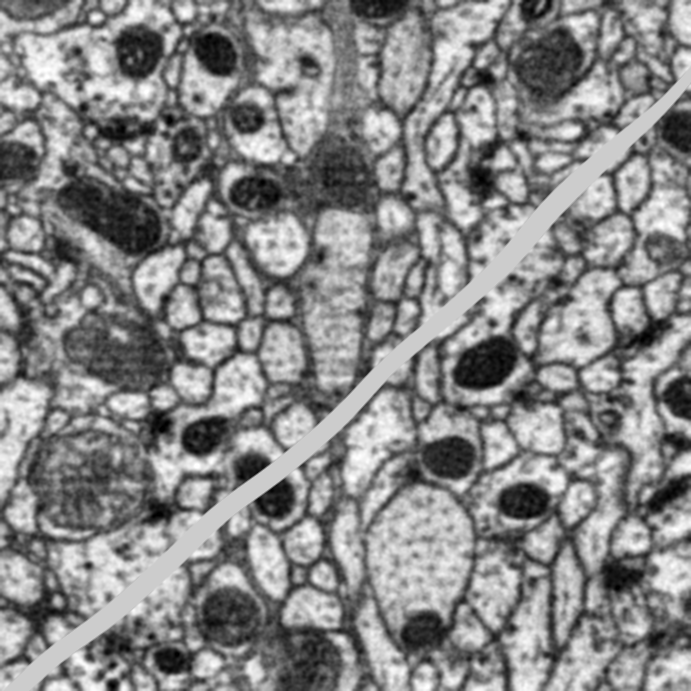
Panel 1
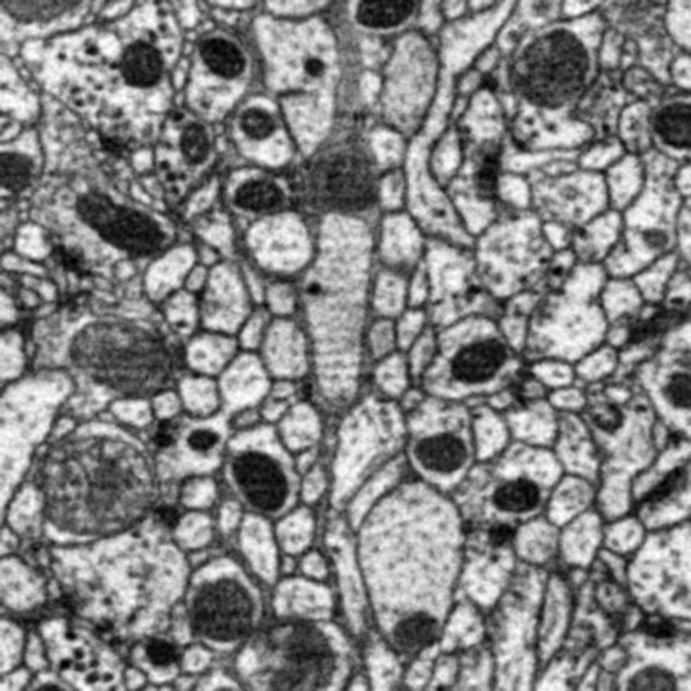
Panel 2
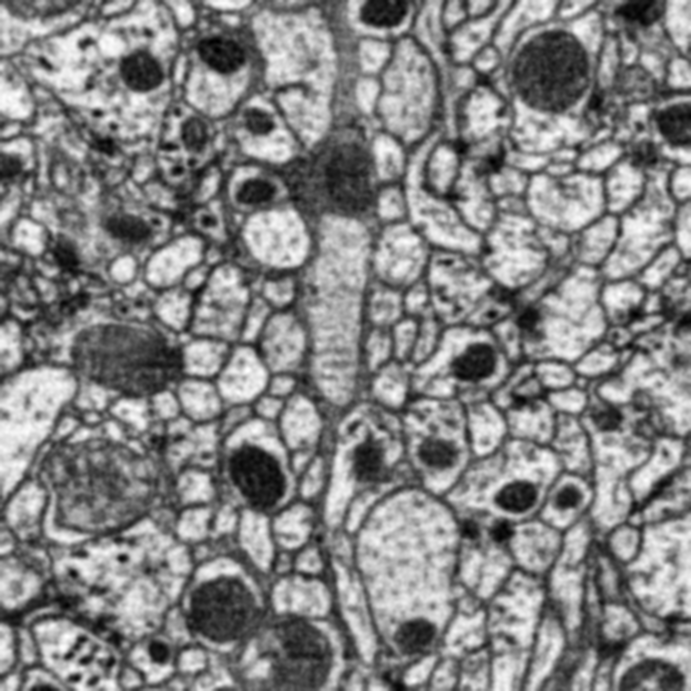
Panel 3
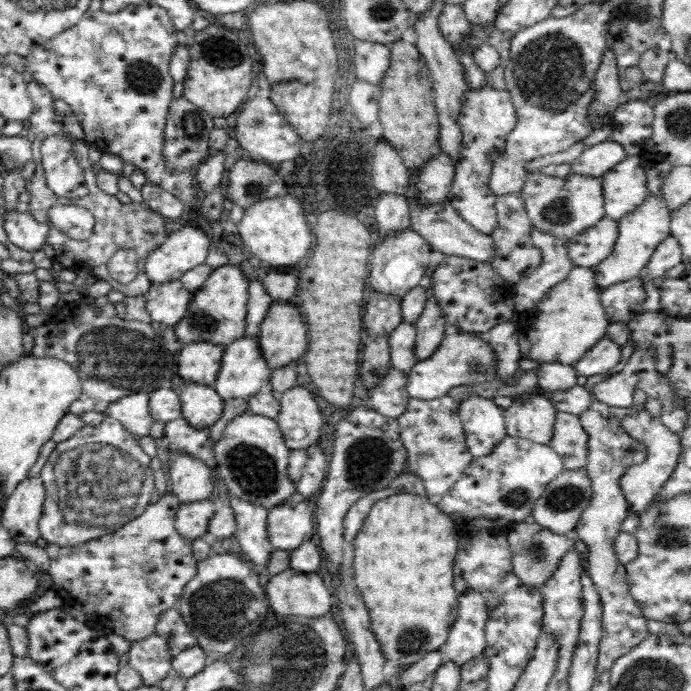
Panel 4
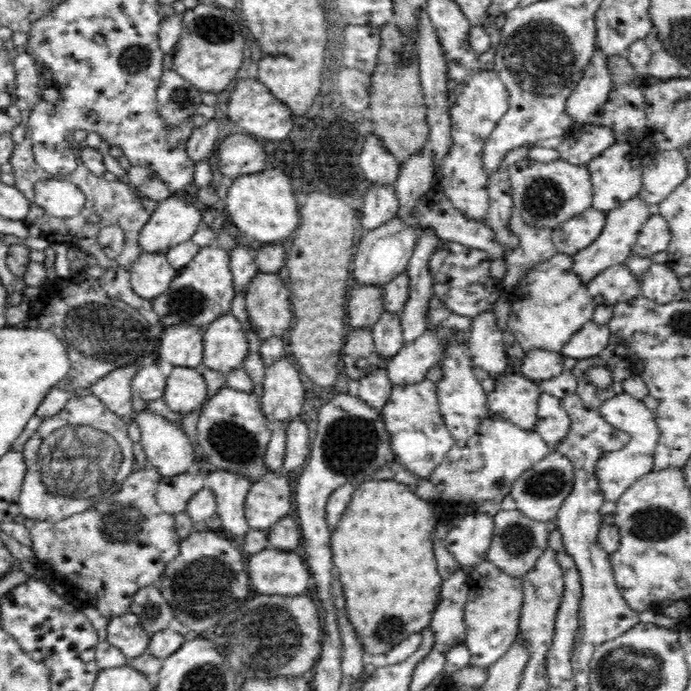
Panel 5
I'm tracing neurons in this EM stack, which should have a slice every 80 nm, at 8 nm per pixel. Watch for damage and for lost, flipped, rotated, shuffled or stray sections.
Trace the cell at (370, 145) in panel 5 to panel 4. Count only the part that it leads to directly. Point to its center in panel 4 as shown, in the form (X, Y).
(390, 176)

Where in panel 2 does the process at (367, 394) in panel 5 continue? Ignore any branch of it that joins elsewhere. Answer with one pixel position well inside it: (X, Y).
(391, 375)

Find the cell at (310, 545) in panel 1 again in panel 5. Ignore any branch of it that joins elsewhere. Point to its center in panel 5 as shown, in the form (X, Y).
(268, 500)

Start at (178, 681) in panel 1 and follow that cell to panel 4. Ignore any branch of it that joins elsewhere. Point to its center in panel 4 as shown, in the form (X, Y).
(151, 657)

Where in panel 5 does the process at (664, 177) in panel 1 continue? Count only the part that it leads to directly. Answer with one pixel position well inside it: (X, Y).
(622, 226)

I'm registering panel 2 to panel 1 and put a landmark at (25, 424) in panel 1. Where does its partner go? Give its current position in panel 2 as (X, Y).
(30, 430)

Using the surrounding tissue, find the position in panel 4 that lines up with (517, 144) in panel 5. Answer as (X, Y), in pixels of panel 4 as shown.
(528, 160)

